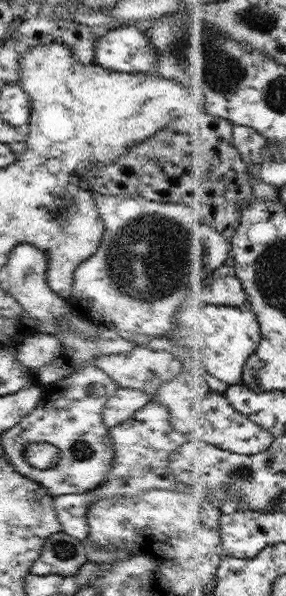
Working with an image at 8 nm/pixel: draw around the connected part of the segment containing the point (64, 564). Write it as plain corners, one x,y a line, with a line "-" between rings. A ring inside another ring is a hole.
62,530
51,534
46,538
39,558
31,565
30,572
39,576
73,576
88,561
86,546
86,541

